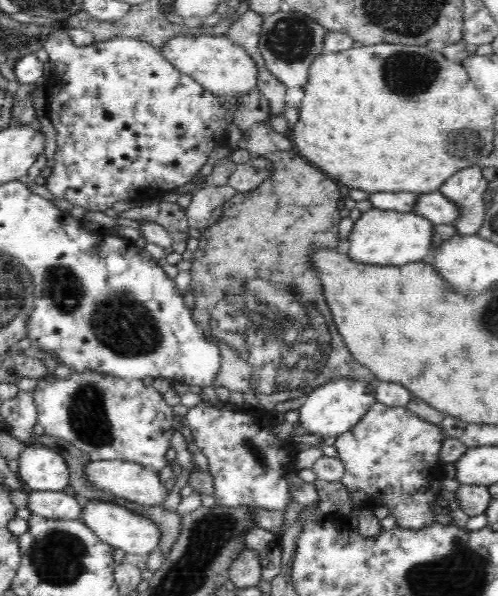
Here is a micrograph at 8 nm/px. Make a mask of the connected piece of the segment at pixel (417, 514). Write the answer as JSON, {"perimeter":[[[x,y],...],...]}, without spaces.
{"perimeter":[[[377,402],[360,421],[356,422],[356,425],[350,431],[337,437],[335,448],[338,450],[339,458],[345,466],[345,474],[341,477],[341,483],[346,485],[347,493],[364,491],[364,493],[368,493],[370,501],[390,507],[392,515],[396,517],[396,521],[398,521],[401,528],[426,529],[426,527],[434,525],[432,503],[440,495],[438,479],[442,479],[442,475],[440,477],[430,477],[430,481],[424,479],[428,483],[426,491],[416,491],[418,487],[424,485],[424,481],[414,481],[414,479],[410,479],[410,475],[424,475],[426,477],[426,473],[430,473],[438,467],[438,453],[440,453],[440,445],[444,440],[443,429],[440,428],[440,425],[422,420],[405,406],[387,407],[387,405]]]}

